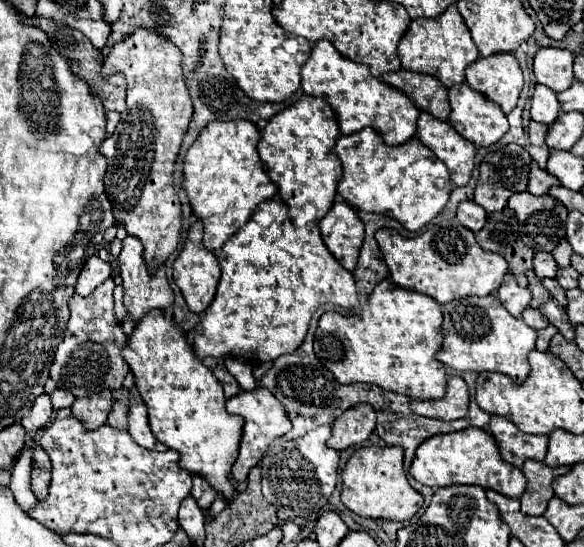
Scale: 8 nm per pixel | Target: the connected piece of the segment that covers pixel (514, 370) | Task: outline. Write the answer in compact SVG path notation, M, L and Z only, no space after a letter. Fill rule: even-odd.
M495 295L463 297L441 305L443 309L443 343L435 355L441 363L455 371L495 371L521 383L529 375L527 355L535 349L537 331L523 319L509 315Z

